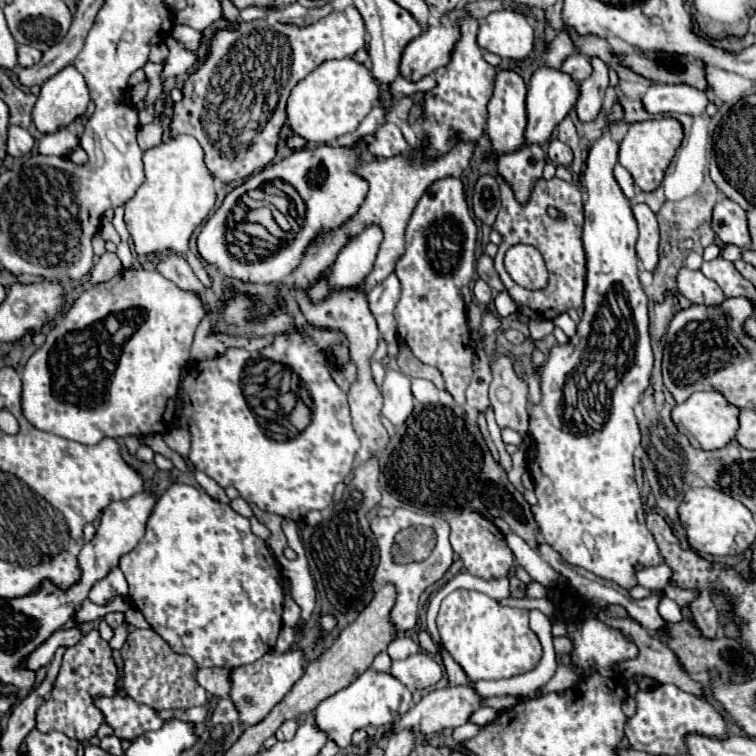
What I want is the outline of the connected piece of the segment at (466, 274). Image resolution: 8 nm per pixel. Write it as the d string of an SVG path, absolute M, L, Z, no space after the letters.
M460 178L436 180L418 200L410 216L410 222L406 226L406 252L396 264L396 276L402 284L402 296L396 304L394 318L398 324L398 336L410 346L416 358L420 358L424 364L436 366L442 372L446 392L458 404L466 402L464 392L472 380L472 362L474 362L474 346L466 322L466 304L460 294L462 286L468 286L476 272L474 246L476 246L476 224L468 212L462 180Z

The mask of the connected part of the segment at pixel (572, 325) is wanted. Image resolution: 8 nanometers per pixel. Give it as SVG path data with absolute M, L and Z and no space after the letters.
M558 314L558 318L554 318L552 322L554 322L556 326L560 326L566 336L574 336L574 334L576 334L576 322L574 322L568 314Z

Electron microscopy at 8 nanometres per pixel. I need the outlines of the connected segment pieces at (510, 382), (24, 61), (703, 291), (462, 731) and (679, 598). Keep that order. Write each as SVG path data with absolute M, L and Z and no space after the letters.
M500 356L490 360L492 368L492 384L490 384L490 404L494 408L494 416L500 428L512 428L520 434L526 434L528 430L528 404L526 404L526 394L528 394L528 384L522 376L514 372L514 362L510 356Z
M18 46L18 64L20 66L34 66L36 62L40 62L42 52L32 48L32 46Z
M686 266L678 272L678 290L682 296L686 296L692 304L704 304L704 306L718 306L726 300L720 286L706 278L700 270L690 270Z
M462 724L462 726L458 726L458 728L454 728L454 732L452 732L452 738L456 740L456 742L464 742L464 740L470 740L470 738L474 738L476 734L478 734L478 730L480 730L480 726L476 726L476 724Z
M668 584L668 586L664 588L664 592L666 592L666 596L672 598L678 606L690 606L692 600L698 596L698 590L684 590L684 588L674 586L674 584Z

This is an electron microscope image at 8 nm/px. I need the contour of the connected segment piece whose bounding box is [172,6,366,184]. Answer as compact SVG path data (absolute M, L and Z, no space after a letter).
M352 6L346 8L346 10L342 10L342 12L328 14L326 18L322 18L322 20L318 20L316 24L306 26L306 28L296 28L296 26L292 26L292 24L280 24L280 22L268 26L264 20L254 20L254 22L240 22L238 30L232 30L232 28L218 30L218 32L214 34L214 38L212 38L212 48L210 48L208 58L204 60L204 64L202 64L194 74L188 76L188 80L186 80L186 84L184 84L184 88L182 88L184 100L178 102L178 104L174 104L172 134L174 134L174 136L178 136L178 134L190 134L190 136L194 136L196 140L200 140L200 146L202 146L204 152L206 152L206 166L208 166L208 170L214 174L214 178L222 180L224 184L228 184L228 182L242 182L242 180L246 180L250 174L254 174L254 172L266 168L266 166L272 162L272 158L276 156L276 146L278 146L278 140L280 140L280 138L278 138L278 132L280 132L280 128L286 124L286 100L288 100L288 96L290 96L290 90L292 90L302 78L306 78L314 68L318 68L322 62L334 60L334 58L352 58L360 48L364 48L364 44L366 44L366 26L364 26L364 20L362 20L362 16L358 14L358 10L352 8Z

